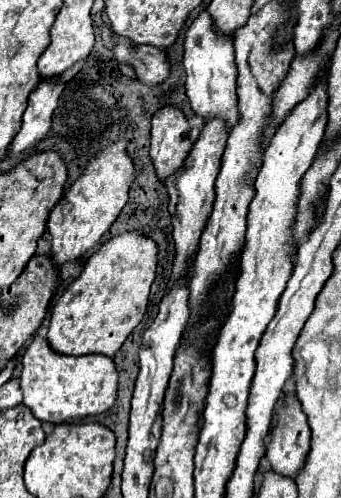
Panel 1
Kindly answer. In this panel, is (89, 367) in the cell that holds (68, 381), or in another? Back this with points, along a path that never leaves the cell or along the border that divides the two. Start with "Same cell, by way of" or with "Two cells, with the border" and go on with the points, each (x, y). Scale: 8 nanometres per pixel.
Same cell, by way of (79, 374)

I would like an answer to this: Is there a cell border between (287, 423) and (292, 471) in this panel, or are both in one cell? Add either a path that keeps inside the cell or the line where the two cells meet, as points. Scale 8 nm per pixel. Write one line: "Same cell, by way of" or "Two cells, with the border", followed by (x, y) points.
Same cell, by way of (289, 447), (294, 451)

